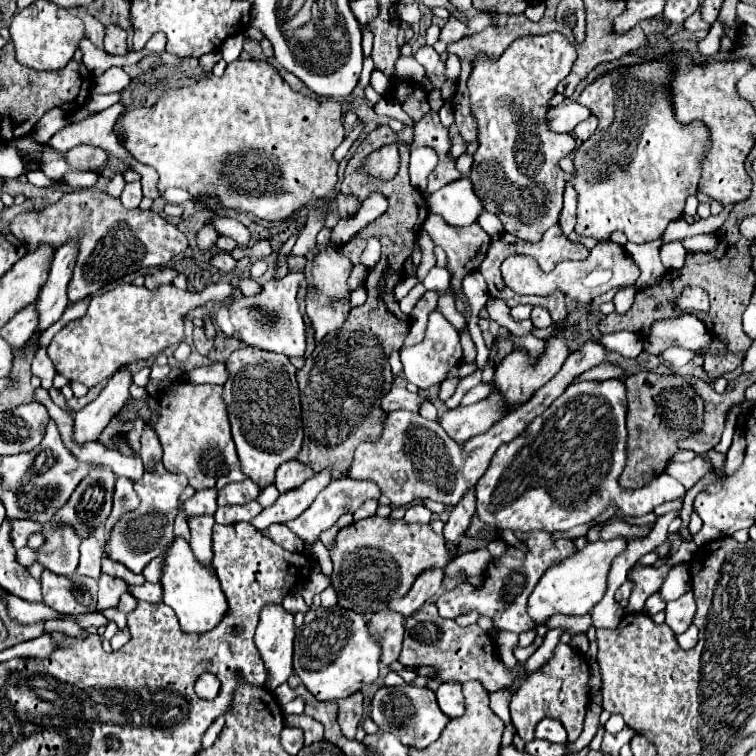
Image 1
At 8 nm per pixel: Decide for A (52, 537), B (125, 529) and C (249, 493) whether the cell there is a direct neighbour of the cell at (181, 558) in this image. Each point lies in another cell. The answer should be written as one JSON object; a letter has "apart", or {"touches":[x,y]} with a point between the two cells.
{"A":"apart","B":{"touches":[170,544]},"C":"apart"}

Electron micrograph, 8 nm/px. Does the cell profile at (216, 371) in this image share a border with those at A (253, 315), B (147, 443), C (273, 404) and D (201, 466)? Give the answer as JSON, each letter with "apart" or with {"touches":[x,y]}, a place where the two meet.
{"A":"apart","B":"apart","C":{"touches":[228,374]},"D":{"touches":[202,383]}}

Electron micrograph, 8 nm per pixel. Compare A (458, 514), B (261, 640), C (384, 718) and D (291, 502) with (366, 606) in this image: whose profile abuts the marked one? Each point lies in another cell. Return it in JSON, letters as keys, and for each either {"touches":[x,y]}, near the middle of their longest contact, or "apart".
{"A":{"touches":[445,543]},"B":"apart","C":"apart","D":"apart"}

